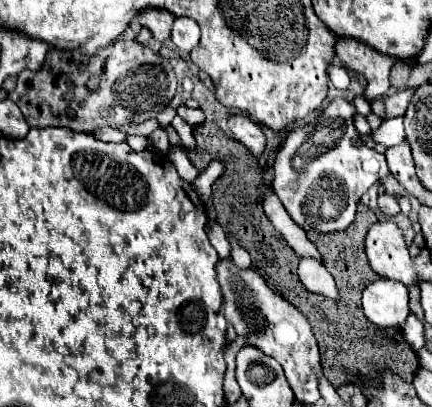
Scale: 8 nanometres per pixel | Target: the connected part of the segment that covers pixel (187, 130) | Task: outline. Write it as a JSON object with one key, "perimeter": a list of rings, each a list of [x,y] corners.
{"perimeter":[[[179,115],[173,119],[173,123],[171,123],[173,127],[175,127],[175,131],[179,133],[179,137],[181,137],[181,141],[183,141],[183,145],[189,149],[189,151],[193,151],[195,149],[195,139],[193,139],[193,127],[187,123],[187,121],[183,121]]]}

